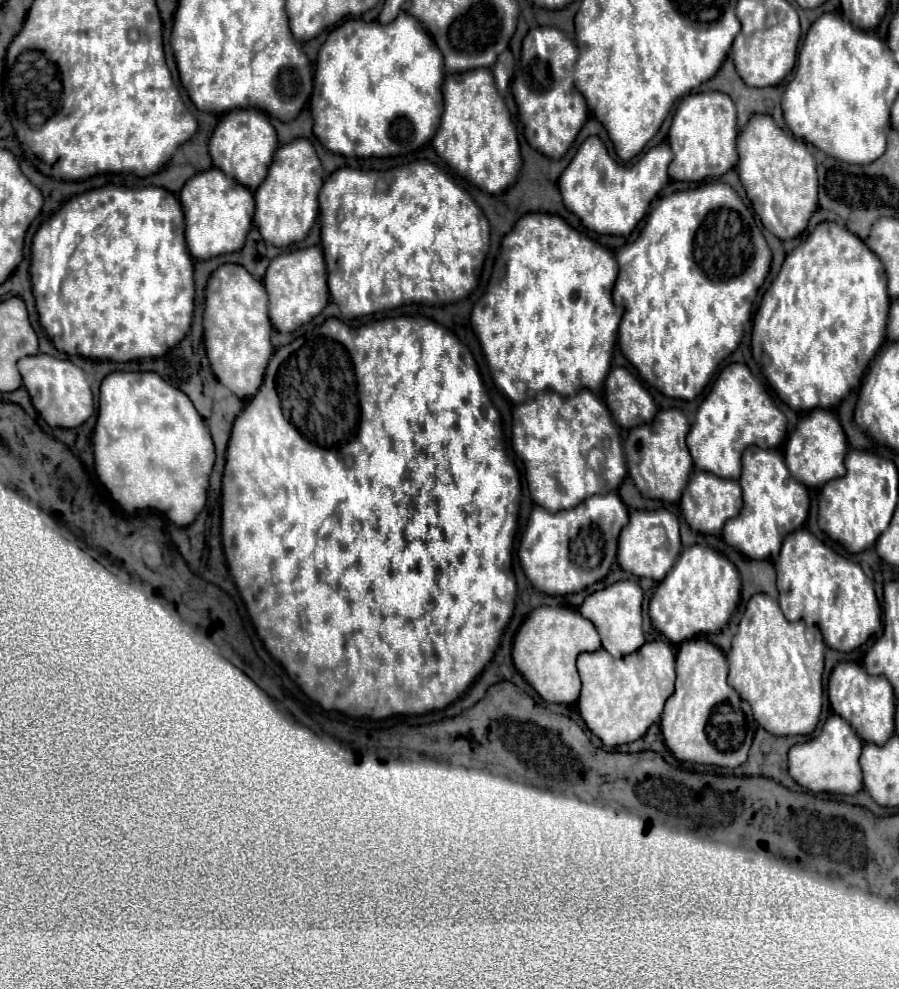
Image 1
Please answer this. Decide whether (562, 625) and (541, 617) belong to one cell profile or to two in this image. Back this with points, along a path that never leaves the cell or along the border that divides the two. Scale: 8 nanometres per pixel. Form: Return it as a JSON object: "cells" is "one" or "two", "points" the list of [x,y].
{"cells":"one","points":[[553,614]]}

